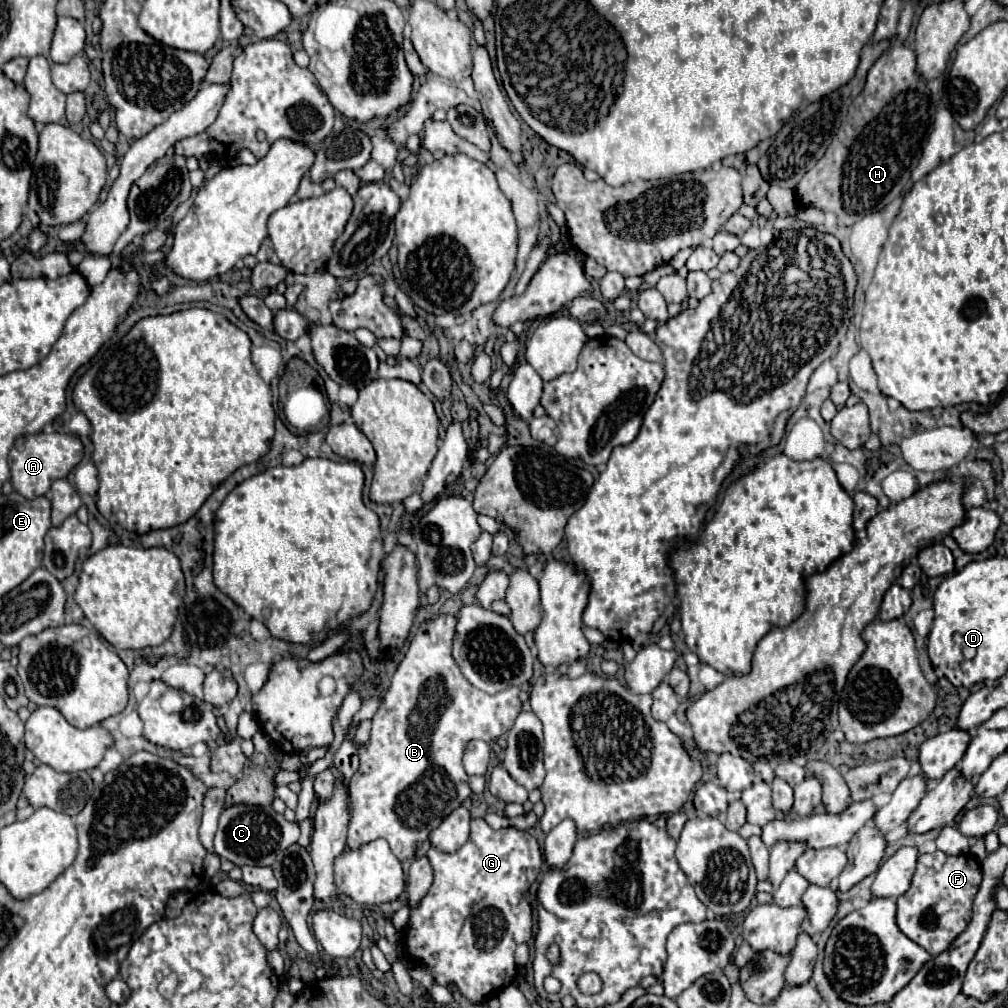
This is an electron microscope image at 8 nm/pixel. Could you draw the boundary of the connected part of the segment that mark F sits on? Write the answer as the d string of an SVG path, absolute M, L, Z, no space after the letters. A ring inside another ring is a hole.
M935 851L931 855L919 855L917 859L917 869L911 879L911 887L907 893L903 893L897 899L897 925L899 929L917 945L921 945L925 951L929 951L933 957L947 951L949 945L967 929L971 921L971 907L973 899L979 891L981 885L981 865L973 855L945 855L943 851Z

